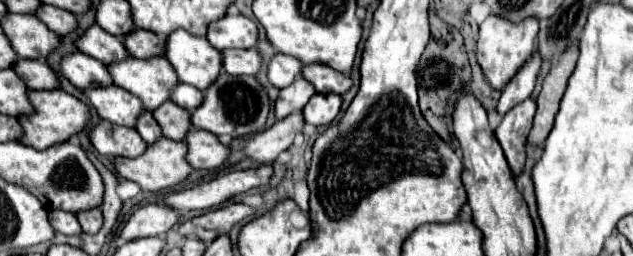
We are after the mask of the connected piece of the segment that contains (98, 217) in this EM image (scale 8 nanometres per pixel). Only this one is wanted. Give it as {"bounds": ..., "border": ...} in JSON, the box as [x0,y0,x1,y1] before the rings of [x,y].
{"bounds":[78,209,102,235],"border":[[[88,209],[88,211],[80,211],[78,215],[78,221],[80,221],[80,225],[82,225],[82,231],[84,233],[90,233],[90,235],[94,235],[94,233],[98,233],[100,231],[100,227],[102,227],[102,211],[100,209]]]}

